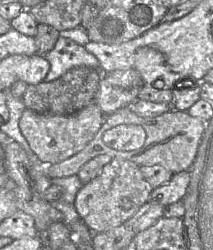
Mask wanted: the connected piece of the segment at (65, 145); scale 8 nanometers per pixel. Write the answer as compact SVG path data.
M95 103L69 115L47 115L26 108L20 117L19 128L39 160L49 165L66 160L83 149L99 131L104 118Z

